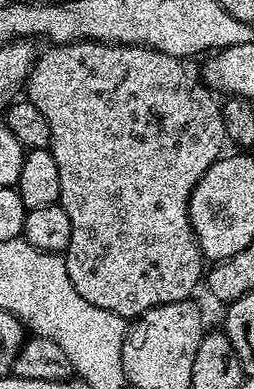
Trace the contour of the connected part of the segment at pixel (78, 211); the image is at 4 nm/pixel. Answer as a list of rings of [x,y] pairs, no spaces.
[[[80,40],[77,44],[57,44],[47,50],[49,52],[41,51],[32,65],[32,73],[26,81],[26,96],[45,115],[50,126],[50,150],[54,154],[54,162],[58,162],[59,204],[64,207],[72,223],[70,246],[63,253],[63,258],[66,262],[66,274],[70,274],[70,282],[74,282],[74,290],[78,290],[78,294],[82,294],[82,298],[86,298],[90,306],[110,310],[125,318],[135,318],[158,306],[189,299],[193,295],[192,291],[199,284],[201,287],[205,279],[206,261],[200,252],[200,243],[192,232],[188,199],[206,170],[210,170],[212,163],[220,159],[225,151],[224,144],[226,145],[228,135],[221,101],[215,100],[217,97],[213,89],[197,77],[196,81],[188,73],[188,68],[184,65],[187,63],[181,57],[162,54],[156,48],[144,48],[140,44],[99,44],[97,40]]]

